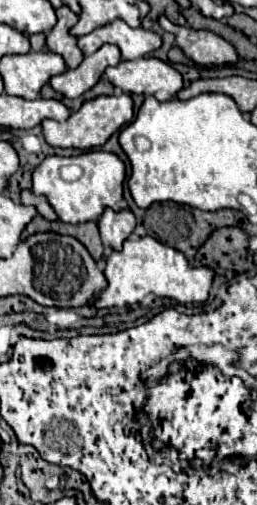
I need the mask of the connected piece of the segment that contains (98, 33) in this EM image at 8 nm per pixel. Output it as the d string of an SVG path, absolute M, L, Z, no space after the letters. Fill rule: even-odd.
M115 19L103 27L97 27L89 35L79 37L79 49L85 55L95 53L105 43L117 45L123 59L139 59L159 49L161 37L155 31L147 31L143 27L129 27L123 19Z

